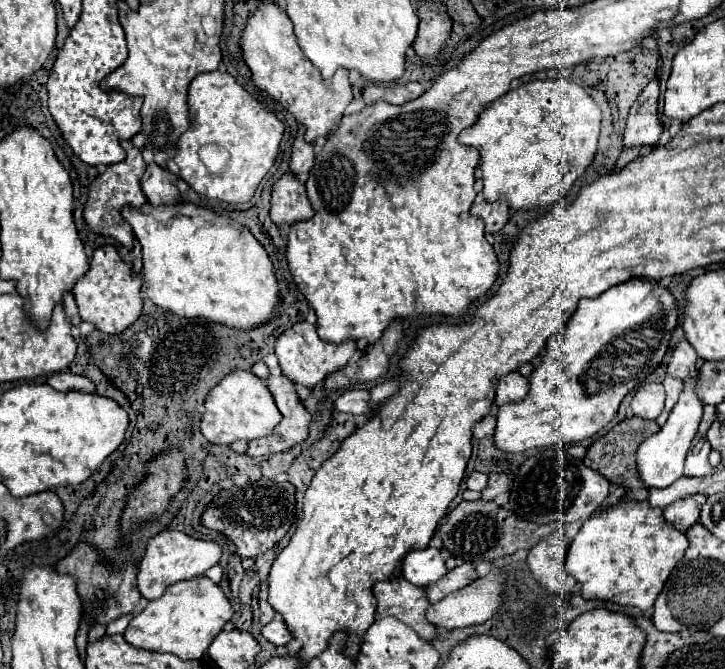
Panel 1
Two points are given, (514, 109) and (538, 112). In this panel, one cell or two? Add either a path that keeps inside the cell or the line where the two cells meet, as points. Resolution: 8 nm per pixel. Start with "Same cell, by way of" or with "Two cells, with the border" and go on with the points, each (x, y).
Same cell, by way of (524, 103)

